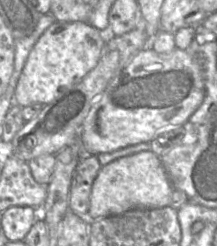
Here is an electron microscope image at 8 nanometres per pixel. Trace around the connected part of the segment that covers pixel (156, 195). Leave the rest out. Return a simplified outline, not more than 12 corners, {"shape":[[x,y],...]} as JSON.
{"shape":[[141,151],[101,167],[90,224],[164,208],[173,189],[160,157]]}

